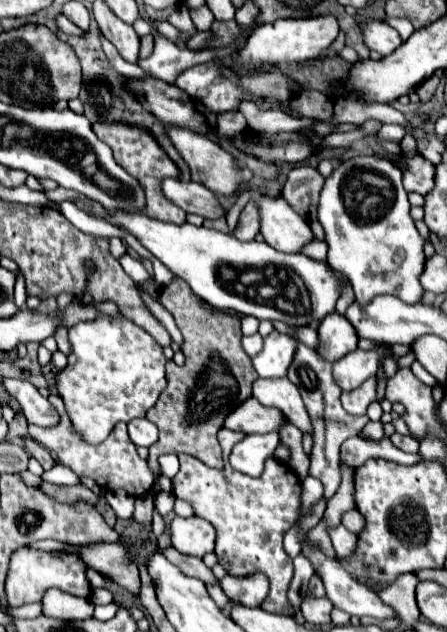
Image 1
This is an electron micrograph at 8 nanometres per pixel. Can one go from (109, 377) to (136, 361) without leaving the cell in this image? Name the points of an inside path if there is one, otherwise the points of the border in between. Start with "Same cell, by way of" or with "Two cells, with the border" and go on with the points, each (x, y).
Same cell, by way of (136, 363)

